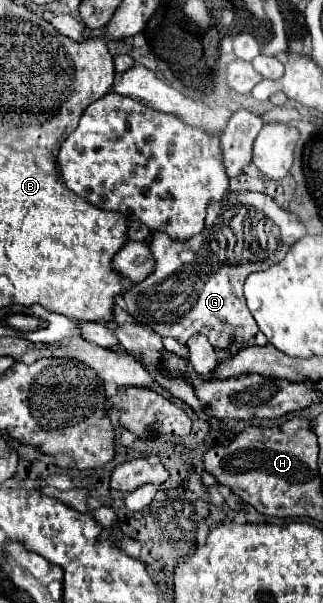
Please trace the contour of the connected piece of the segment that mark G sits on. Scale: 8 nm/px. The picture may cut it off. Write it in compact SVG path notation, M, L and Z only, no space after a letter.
M228 192L222 202L210 202L210 210L206 214L206 230L198 236L194 236L190 242L182 242L182 246L174 246L166 234L154 234L150 252L154 258L156 268L152 274L134 284L130 290L126 290L124 302L126 312L144 326L150 326L160 336L172 336L180 344L186 344L186 340L200 332L208 336L210 344L214 348L232 348L236 344L248 344L256 332L258 326L246 306L242 286L244 280L258 270L268 270L272 264L276 264L280 258L286 256L286 250L306 236L304 224L290 212L276 206L276 202L260 192Z

